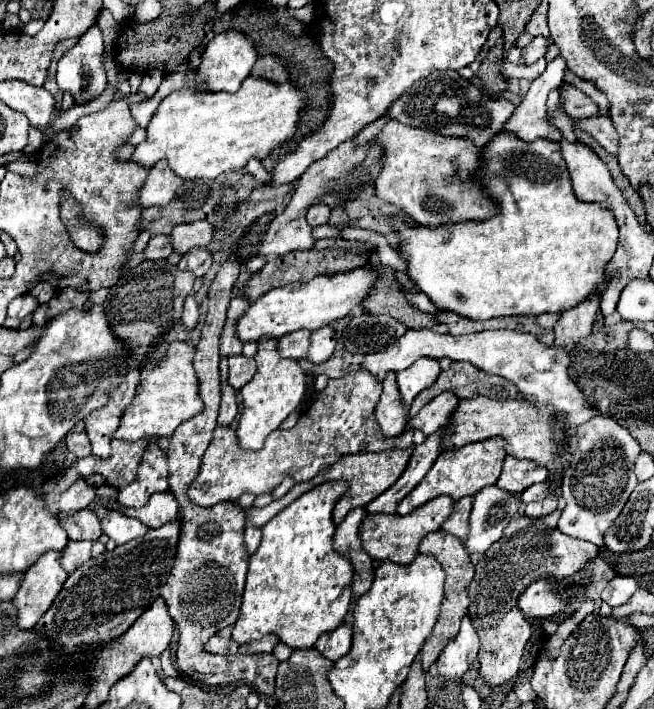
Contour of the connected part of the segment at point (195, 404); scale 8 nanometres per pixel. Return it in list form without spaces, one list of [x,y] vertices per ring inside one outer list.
[[[171,342],[165,356],[159,360],[157,366],[153,366],[145,378],[139,382],[135,390],[133,402],[123,410],[121,414],[121,424],[113,432],[113,438],[121,440],[143,440],[143,438],[159,438],[167,436],[171,438],[175,428],[193,418],[203,410],[203,402],[199,398],[199,386],[195,380],[195,370],[193,370],[193,352],[195,348],[185,344],[185,342]]]

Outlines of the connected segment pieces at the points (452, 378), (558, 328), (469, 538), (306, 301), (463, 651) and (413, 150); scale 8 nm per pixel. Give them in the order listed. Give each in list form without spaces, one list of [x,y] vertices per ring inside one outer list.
[[[453,362],[449,370],[443,370],[433,386],[421,390],[417,398],[411,404],[411,418],[413,414],[429,402],[429,398],[435,398],[441,392],[453,392],[459,398],[473,398],[473,396],[487,396],[493,400],[507,400],[517,398],[519,390],[513,382],[509,382],[503,376],[489,376],[483,370],[475,368],[471,362]]]
[[[593,292],[575,308],[561,312],[557,324],[553,326],[553,332],[555,332],[553,344],[565,346],[567,350],[577,346],[585,336],[591,334],[591,326],[593,326],[597,310],[599,310],[599,294]]]
[[[497,486],[483,488],[475,496],[469,516],[469,532],[463,540],[467,554],[483,554],[493,542],[501,538],[503,528],[517,512],[519,502],[515,494],[503,492]]]
[[[357,268],[337,276],[315,276],[309,282],[293,282],[273,288],[253,302],[237,320],[235,332],[241,342],[259,342],[261,338],[281,338],[295,330],[317,330],[349,314],[351,308],[363,302],[377,274],[369,268]]]
[[[463,616],[457,636],[447,642],[447,646],[443,648],[443,652],[437,660],[439,674],[447,680],[461,678],[467,672],[469,664],[477,658],[477,652],[479,652],[477,630],[473,628],[471,618]]]
[[[389,120],[371,140],[371,146],[383,150],[379,158],[381,172],[375,180],[377,196],[395,204],[419,224],[439,226],[459,220],[485,220],[497,214],[497,208],[483,196],[479,182],[473,178],[479,168],[481,148],[471,142]]]

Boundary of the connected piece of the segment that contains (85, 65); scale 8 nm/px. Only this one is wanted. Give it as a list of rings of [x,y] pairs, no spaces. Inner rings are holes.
[[[91,26],[79,42],[59,60],[57,64],[57,84],[61,92],[69,92],[73,96],[75,104],[85,104],[95,100],[105,88],[107,88],[107,76],[101,64],[101,54],[103,54],[103,38],[101,30],[97,26]]]

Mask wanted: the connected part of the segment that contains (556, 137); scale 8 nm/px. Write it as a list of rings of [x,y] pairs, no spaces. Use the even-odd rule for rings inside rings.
[[[557,56],[553,62],[547,64],[545,72],[533,80],[527,96],[521,100],[521,104],[515,108],[513,118],[505,124],[507,132],[513,132],[515,136],[523,140],[535,140],[535,138],[547,138],[553,142],[561,142],[563,134],[555,126],[547,122],[547,96],[551,90],[555,90],[563,82],[565,74],[565,58]]]

